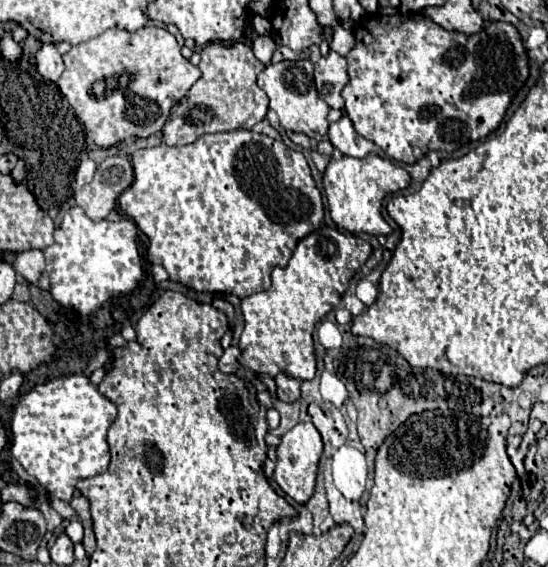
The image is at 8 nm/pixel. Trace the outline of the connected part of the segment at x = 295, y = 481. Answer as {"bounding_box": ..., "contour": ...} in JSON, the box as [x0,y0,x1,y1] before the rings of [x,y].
{"bounding_box":[275,422,323,504],"contour":[[[311,422],[297,424],[291,428],[283,438],[281,444],[277,446],[277,466],[275,466],[275,482],[279,488],[291,496],[297,504],[305,504],[315,490],[315,476],[317,476],[317,464],[323,452],[323,442],[317,432],[317,428]]]}

